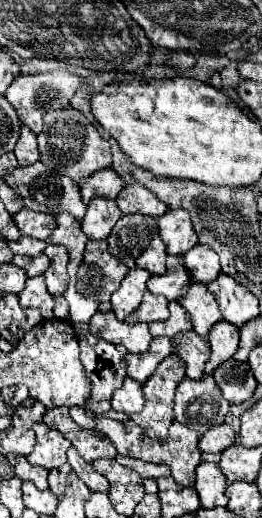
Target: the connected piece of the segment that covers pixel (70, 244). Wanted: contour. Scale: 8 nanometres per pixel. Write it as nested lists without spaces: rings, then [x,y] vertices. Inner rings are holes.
[[[60,212],[60,214],[56,216],[56,222],[58,222],[58,228],[52,232],[50,242],[62,244],[62,246],[68,250],[68,254],[70,254],[68,274],[70,274],[70,280],[76,282],[76,270],[78,270],[78,266],[82,264],[84,246],[86,246],[88,238],[86,238],[86,234],[80,230],[80,222],[78,222],[70,212]]]

